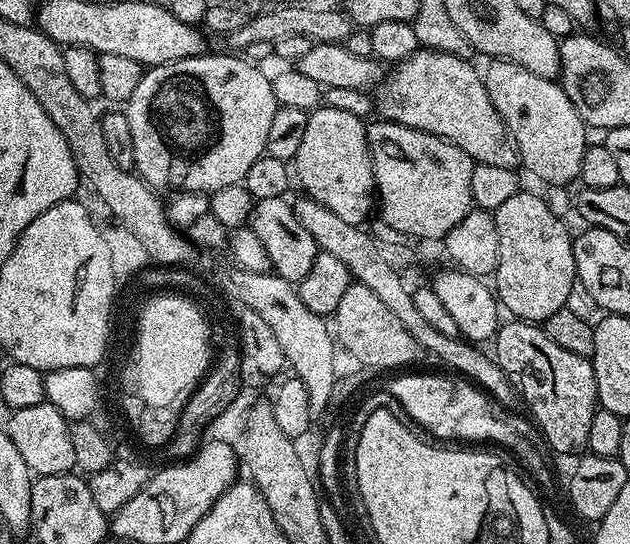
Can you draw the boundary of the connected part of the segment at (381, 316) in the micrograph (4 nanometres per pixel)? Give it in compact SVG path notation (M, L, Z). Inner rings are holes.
M353 283L345 291L341 303L337 303L333 314L333 337L336 342L355 361L368 365L371 369L399 369L421 356L417 339L401 327L401 319L369 291L369 287ZM343 344L343 345L342 345Z

